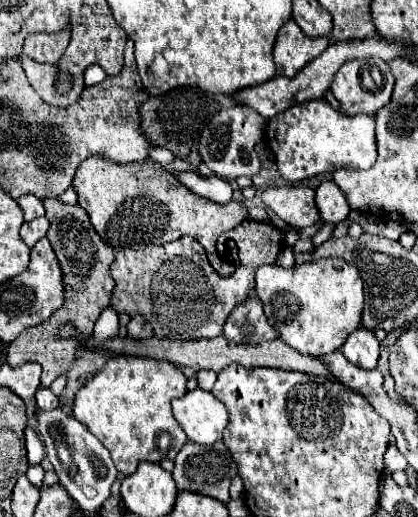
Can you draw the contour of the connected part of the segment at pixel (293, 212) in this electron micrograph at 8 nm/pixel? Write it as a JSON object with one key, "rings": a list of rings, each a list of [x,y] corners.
{"rings":[[[269,187],[261,197],[271,211],[295,229],[321,223],[315,205],[315,189],[311,187]]]}

